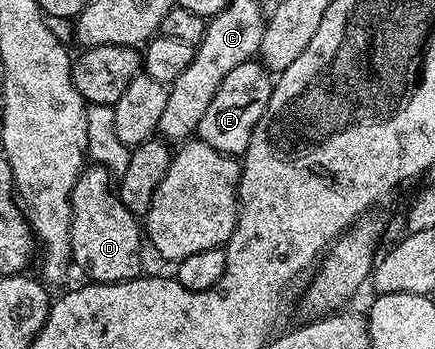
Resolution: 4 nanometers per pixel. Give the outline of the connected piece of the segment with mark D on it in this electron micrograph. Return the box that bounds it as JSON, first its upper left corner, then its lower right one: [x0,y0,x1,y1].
[71,164,145,282]

